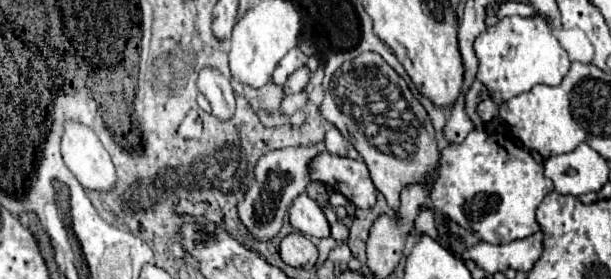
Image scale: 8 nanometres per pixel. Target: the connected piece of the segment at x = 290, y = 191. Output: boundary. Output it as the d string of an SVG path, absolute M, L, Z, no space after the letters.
M305 144L305 146L295 146L295 148L273 150L259 158L255 166L255 184L251 186L251 190L247 190L245 200L239 204L239 218L253 236L261 240L269 240L281 230L283 216L287 214L289 204L299 194L303 194L309 184L311 162L317 154L319 150L315 144Z

